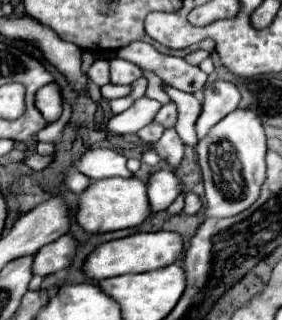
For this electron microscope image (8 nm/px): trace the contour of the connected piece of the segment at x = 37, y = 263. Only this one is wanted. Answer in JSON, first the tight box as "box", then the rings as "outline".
{"box":[32,235,76,275],"outline":[[[62,235],[54,243],[48,243],[42,247],[32,261],[32,275],[52,275],[60,269],[66,269],[72,263],[72,257],[76,253],[76,241],[70,235]]]}

